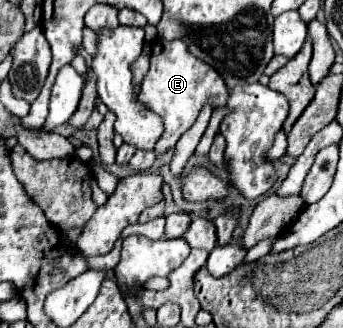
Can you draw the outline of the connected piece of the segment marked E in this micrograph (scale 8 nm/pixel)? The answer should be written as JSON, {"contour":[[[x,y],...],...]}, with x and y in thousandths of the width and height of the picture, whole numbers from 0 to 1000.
{"contour":[[[525,122],[484,128],[472,146],[443,146],[437,171],[437,207],[414,244],[408,262],[408,305],[426,311],[437,335],[449,335],[478,366],[478,409],[461,427],[449,463],[478,470],[490,451],[513,445],[525,415],[571,372],[583,335],[595,317],[618,323],[653,323],[665,305],[665,274],[653,244],[636,232],[636,220],[618,213],[601,189],[583,177],[566,177],[542,134]]]}

